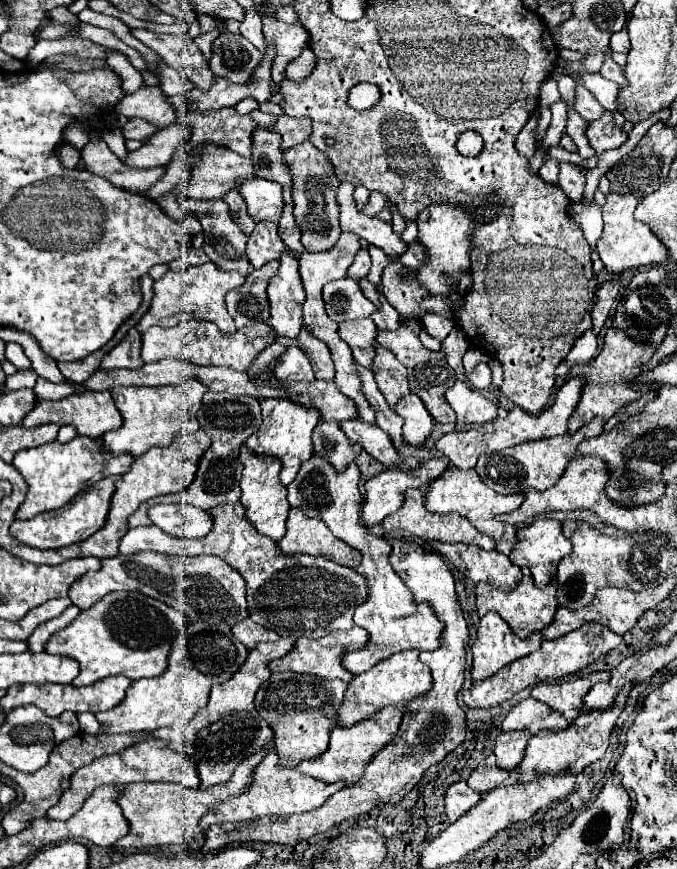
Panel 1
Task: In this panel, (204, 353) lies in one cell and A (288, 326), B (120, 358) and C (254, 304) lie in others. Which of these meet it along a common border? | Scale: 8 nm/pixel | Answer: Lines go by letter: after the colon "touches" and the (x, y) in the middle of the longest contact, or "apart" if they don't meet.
A: touches (270, 330)
B: touches (140, 350)
C: touches (251, 324)

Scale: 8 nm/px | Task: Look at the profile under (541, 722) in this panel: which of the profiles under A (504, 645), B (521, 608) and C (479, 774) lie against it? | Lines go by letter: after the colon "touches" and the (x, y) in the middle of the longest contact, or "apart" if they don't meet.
A: apart
B: apart
C: apart

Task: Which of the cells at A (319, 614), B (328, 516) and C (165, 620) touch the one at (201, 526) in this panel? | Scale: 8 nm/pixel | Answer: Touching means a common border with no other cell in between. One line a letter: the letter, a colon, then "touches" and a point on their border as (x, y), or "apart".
A: touches (186, 538)
B: apart
C: apart

